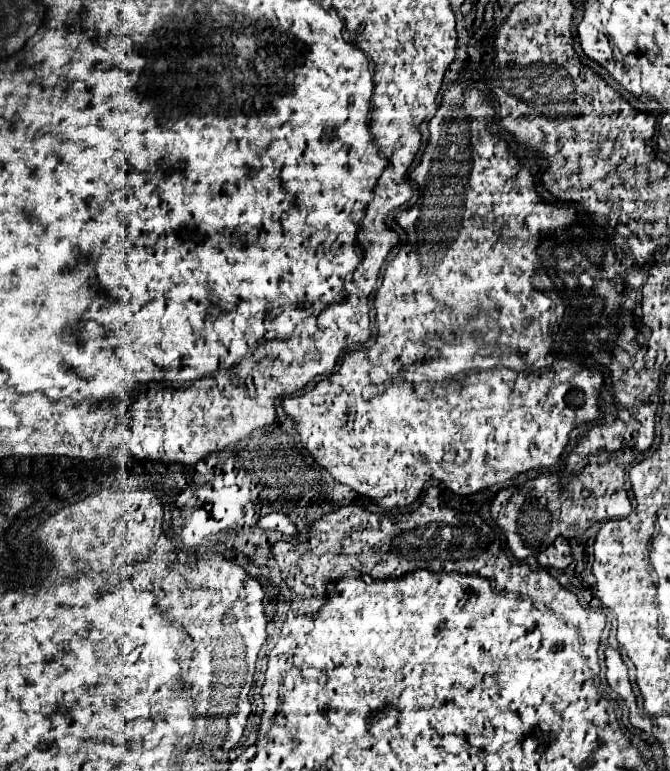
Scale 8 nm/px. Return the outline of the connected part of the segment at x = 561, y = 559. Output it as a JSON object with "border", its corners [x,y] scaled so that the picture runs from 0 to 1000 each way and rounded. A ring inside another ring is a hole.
{"border":[[[831,696],[813,715],[807,715],[801,720],[807,735],[828,735],[834,741],[846,738],[849,730],[855,728],[852,725],[852,709],[849,709],[849,702],[843,696]]]}

